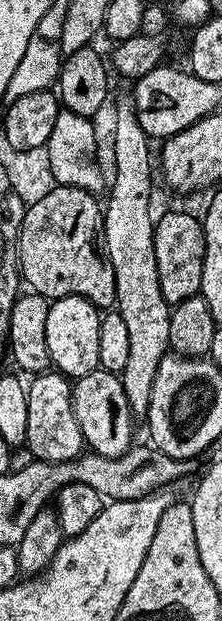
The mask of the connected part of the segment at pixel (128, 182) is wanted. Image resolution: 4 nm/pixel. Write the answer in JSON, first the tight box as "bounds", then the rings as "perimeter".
{"bounds":[102,97,171,416],"perimeter":[[[129,97],[122,98],[114,106],[114,180],[112,176],[112,185],[108,190],[108,197],[104,202],[104,221],[102,224],[102,238],[104,239],[104,249],[106,251],[106,259],[112,264],[112,272],[114,273],[114,287],[116,288],[116,312],[120,316],[124,316],[124,325],[128,328],[128,364],[121,374],[122,383],[124,384],[124,396],[128,396],[128,404],[130,411],[135,416],[145,415],[152,400],[152,380],[156,380],[156,368],[160,368],[160,360],[170,350],[170,337],[168,336],[168,320],[170,319],[171,303],[164,300],[164,294],[160,292],[160,278],[156,272],[156,248],[154,247],[154,223],[155,215],[150,215],[150,146],[152,140],[144,132],[144,128],[140,128],[140,120],[138,113],[134,111],[134,103]]]}

